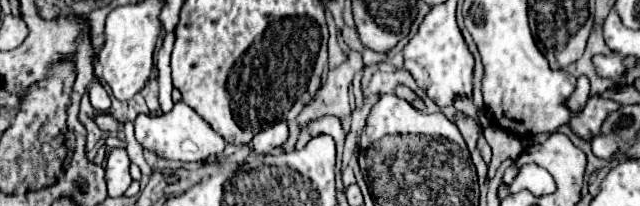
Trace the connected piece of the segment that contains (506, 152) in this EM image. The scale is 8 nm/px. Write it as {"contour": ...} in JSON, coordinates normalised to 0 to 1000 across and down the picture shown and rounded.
{"contour":[[[775,607],[756,626],[755,650],[770,723],[770,772],[763,801],[761,835],[763,864],[770,869],[783,791],[789,772],[805,772],[817,733],[817,714],[814,714],[814,684],[805,675],[805,655],[792,655],[792,636]]]}

